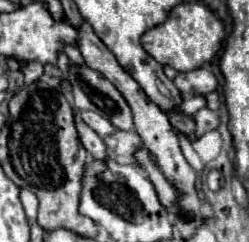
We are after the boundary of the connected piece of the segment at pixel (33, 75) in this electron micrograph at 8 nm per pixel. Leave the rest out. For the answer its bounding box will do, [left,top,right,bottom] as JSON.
[22,62,44,84]

